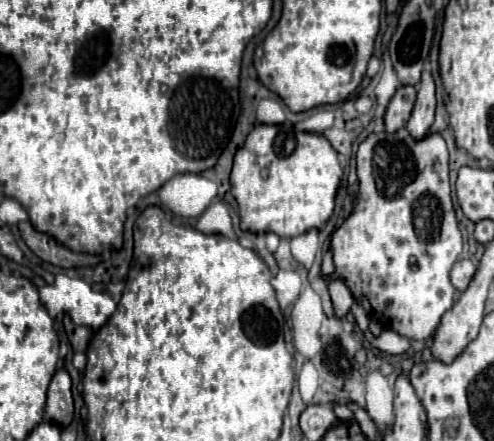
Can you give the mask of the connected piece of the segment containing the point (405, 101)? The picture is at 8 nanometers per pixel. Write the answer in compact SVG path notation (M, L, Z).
M401 85L393 99L389 101L389 107L385 111L385 131L387 133L393 133L401 127L405 127L409 115L411 115L411 109L413 109L413 103L415 103L415 87L413 85Z

